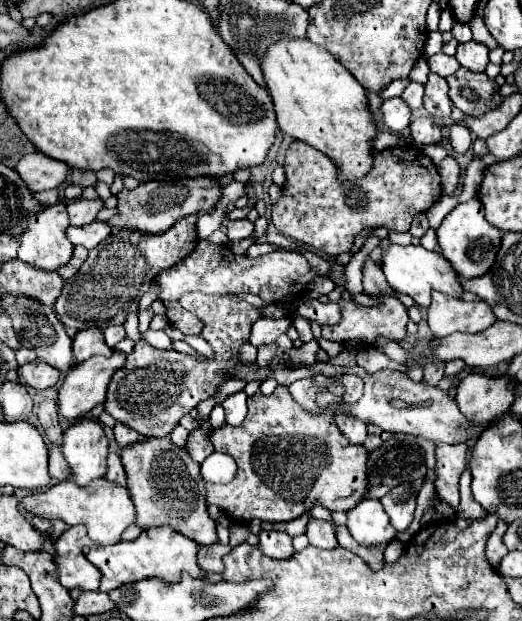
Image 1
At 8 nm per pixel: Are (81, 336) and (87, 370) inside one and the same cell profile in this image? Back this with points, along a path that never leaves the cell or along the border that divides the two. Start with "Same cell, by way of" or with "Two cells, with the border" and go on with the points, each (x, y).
Two cells, with the border (75, 364), (82, 362), (86, 359), (90, 359), (90, 357), (93, 356), (109, 357), (112, 356), (115, 352)

